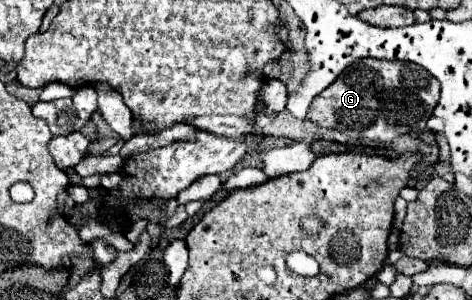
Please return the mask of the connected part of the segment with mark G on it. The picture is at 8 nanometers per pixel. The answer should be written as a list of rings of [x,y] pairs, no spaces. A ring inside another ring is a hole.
[[[358,59],[358,63],[352,63],[330,87],[314,97],[306,119],[318,127],[336,129],[352,139],[370,139],[380,143],[390,143],[404,133],[424,129],[440,99],[440,83],[426,69],[418,69],[414,63],[410,65],[418,77],[406,81],[406,77],[400,77],[404,67],[408,67],[406,61]]]

